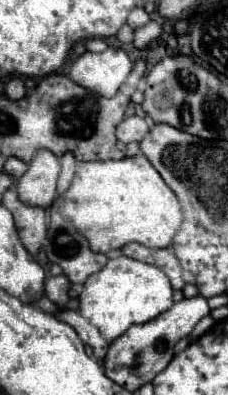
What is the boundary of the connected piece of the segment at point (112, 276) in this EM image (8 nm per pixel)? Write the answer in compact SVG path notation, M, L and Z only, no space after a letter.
M117 255L107 261L107 265L89 275L79 295L79 315L89 319L107 341L117 339L135 323L147 323L157 315L165 313L173 305L173 289L167 275L157 265L141 263L129 259L127 255Z

